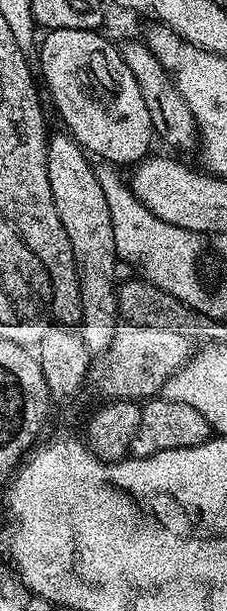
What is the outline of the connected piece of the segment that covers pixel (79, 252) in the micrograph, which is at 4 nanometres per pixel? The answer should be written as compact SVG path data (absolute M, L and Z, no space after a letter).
M62 132L62 134L52 135L49 138L49 151L47 152L47 180L51 180L51 196L55 200L55 212L59 212L59 220L63 220L63 228L67 232L67 240L71 240L71 252L75 252L75 264L77 265L77 271L79 272L79 296L81 297L81 321L79 323L79 329L83 340L87 344L90 355L97 356L106 350L111 344L112 338L116 334L116 330L119 325L119 311L117 309L117 291L118 287L113 286L113 273L117 270L117 264L119 264L119 257L116 252L115 237L112 232L111 226L111 213L107 208L107 199L104 195L103 189L101 189L99 180L97 179L97 171L94 164L89 163L91 161L90 155L78 144L76 138L68 132Z

